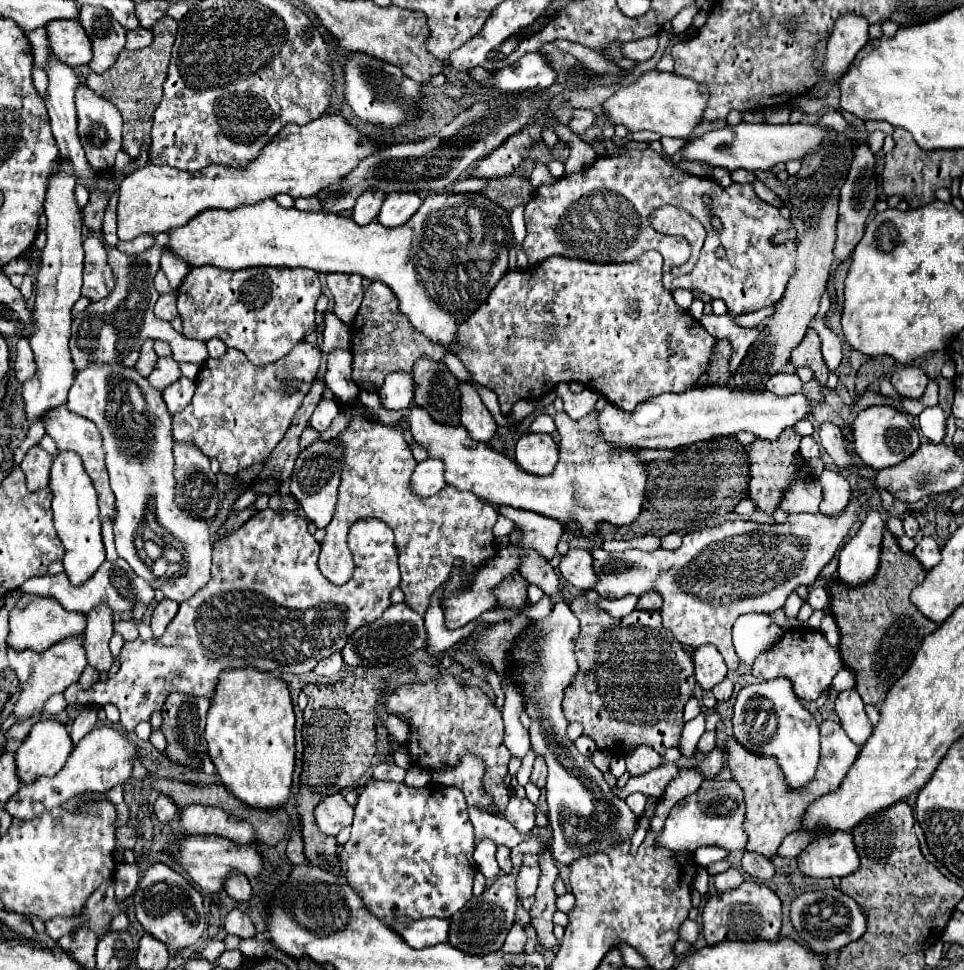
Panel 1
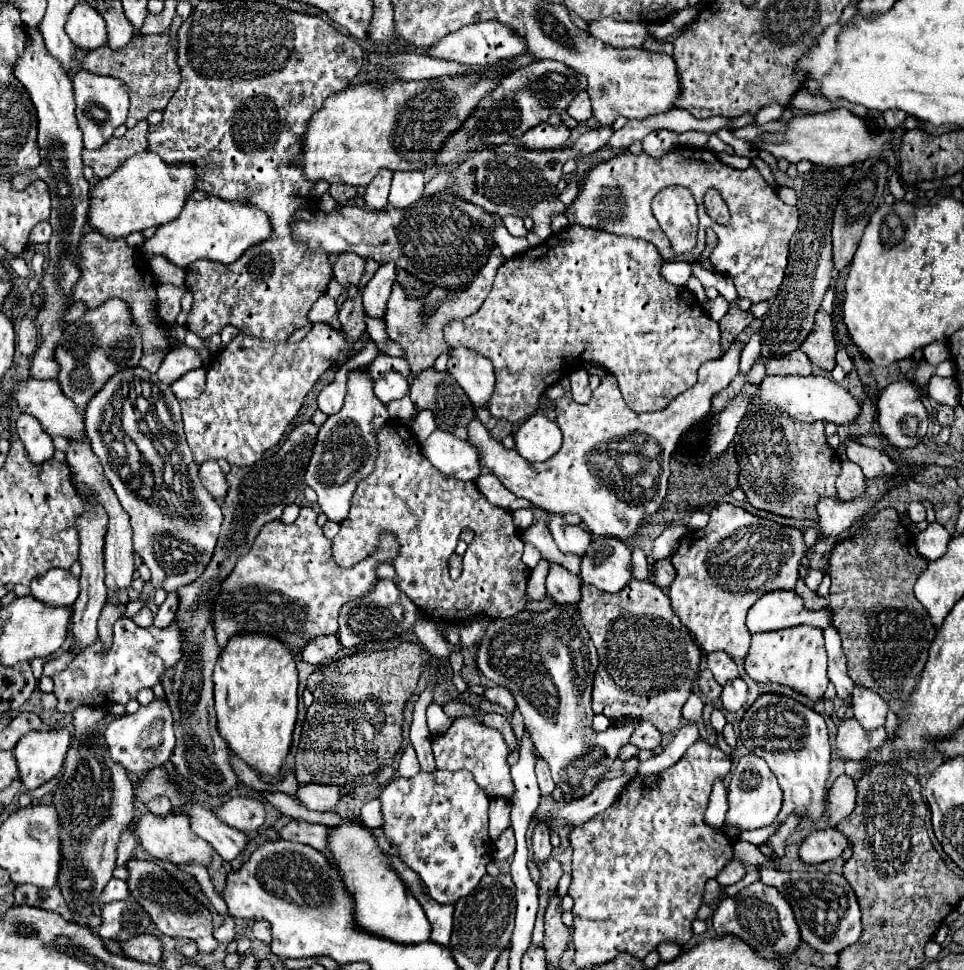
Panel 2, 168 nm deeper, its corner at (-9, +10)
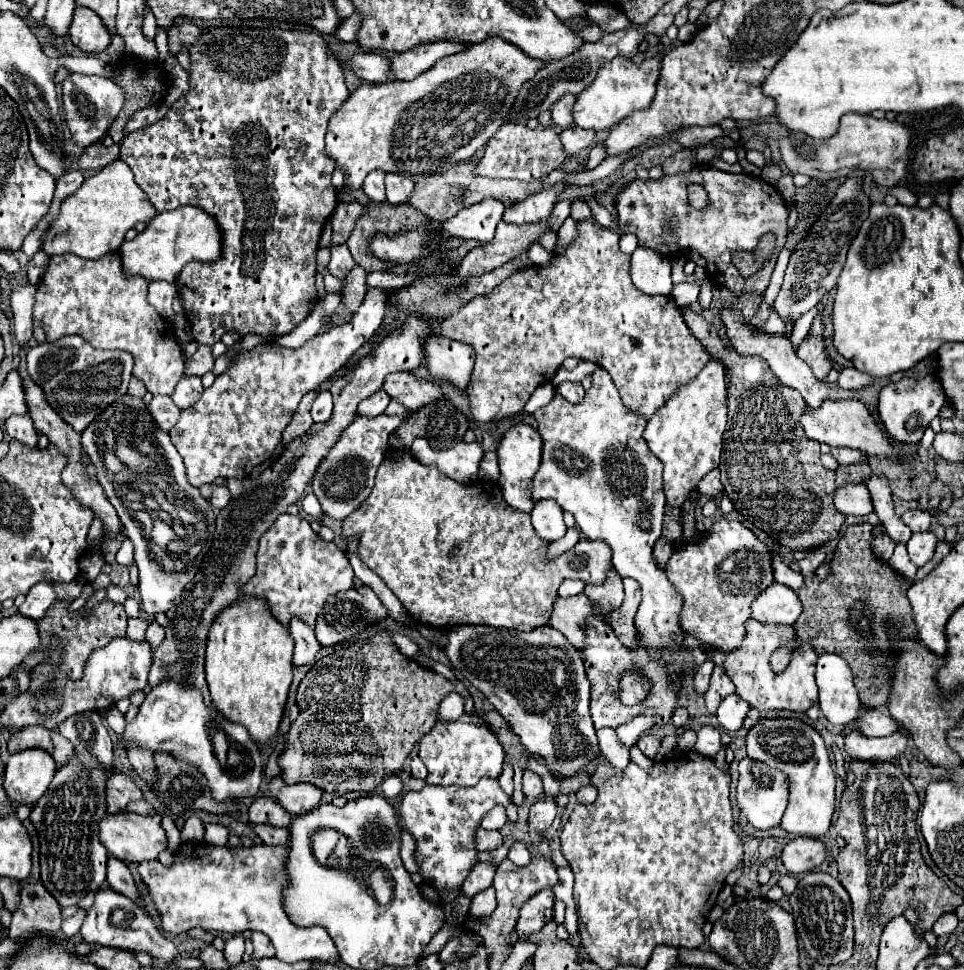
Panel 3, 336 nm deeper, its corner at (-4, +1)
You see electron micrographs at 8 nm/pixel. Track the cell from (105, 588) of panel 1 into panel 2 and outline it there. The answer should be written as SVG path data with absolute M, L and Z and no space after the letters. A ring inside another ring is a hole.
M52 569L42 577L36 577L30 583L32 597L52 605L52 607L70 607L80 595L78 579L64 569Z

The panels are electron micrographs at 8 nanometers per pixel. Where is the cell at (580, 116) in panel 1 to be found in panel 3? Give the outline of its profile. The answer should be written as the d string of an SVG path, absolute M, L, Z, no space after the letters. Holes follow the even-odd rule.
M563 96L561 102L555 102L555 106L551 106L553 122L559 128L573 128L575 126L575 122L573 122L573 104L575 104L575 98Z

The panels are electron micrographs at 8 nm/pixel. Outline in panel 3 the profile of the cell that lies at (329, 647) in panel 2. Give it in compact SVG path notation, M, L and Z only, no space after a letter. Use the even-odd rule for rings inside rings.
M293 618L289 624L289 634L295 640L295 656L293 656L293 664L295 666L305 666L309 662L315 660L317 652L321 650L315 634L311 628L305 626L305 622L299 622L299 618Z

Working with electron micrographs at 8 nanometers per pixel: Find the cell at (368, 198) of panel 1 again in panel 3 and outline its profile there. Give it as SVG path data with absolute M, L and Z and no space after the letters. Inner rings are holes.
M375 170L371 174L367 174L365 184L363 184L363 192L367 194L367 198L373 204L383 204L385 202L385 184L383 184L385 172L383 170Z

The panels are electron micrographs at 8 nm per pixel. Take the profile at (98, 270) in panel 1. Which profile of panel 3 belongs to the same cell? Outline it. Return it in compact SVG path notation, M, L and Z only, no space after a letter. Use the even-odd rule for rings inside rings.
M111 252L99 260L85 260L75 254L51 256L49 266L39 280L33 306L33 324L43 326L47 342L57 338L79 334L87 338L95 348L119 348L133 356L133 376L141 378L151 394L173 394L175 384L183 378L183 352L175 340L175 334L169 332L169 324L157 314L157 310L147 302L147 280L143 276L127 276L123 270L121 254Z

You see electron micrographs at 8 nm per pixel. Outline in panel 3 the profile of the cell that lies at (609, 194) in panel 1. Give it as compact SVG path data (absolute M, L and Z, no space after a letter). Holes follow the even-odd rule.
M693 166L689 172L679 172L673 176L663 176L661 180L639 180L625 184L621 192L615 196L615 210L617 210L617 226L621 234L635 234L639 238L639 246L651 248L667 258L677 256L685 250L695 250L707 262L707 274L711 276L713 284L725 286L735 294L743 292L757 292L763 294L771 272L775 268L775 260L779 250L785 246L787 238L787 218L789 210L781 198L781 194L771 184L753 178L749 174L727 174L715 170L713 166ZM701 184L709 192L709 206L705 210L695 210L687 202L687 186ZM663 220L673 220L673 232L663 230ZM767 232L777 236L773 262L767 262L761 272L743 278L733 264L733 254L737 250L753 252L759 244L759 238Z

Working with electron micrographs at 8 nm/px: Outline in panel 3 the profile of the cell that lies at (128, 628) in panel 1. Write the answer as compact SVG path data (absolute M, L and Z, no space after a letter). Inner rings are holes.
M131 618L129 620L129 628L127 628L127 638L131 640L145 640L145 630L147 630L147 622L141 618Z

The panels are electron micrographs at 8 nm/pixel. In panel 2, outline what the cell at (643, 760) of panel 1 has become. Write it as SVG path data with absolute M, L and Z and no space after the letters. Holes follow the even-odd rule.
M640 721L632 733L632 739L630 739L630 743L638 745L640 749L658 749L660 741L662 741L660 731L648 721Z

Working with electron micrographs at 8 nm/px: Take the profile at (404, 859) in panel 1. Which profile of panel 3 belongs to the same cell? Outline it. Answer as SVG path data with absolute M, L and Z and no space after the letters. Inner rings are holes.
M483 778L477 786L431 786L427 784L419 792L403 792L397 806L399 822L415 838L415 862L417 872L423 876L423 882L431 884L435 890L449 894L455 888L461 888L477 860L477 842L475 834L481 826L483 816L495 806L503 804L507 817L515 822L518 819L518 807L511 804L509 796L501 790L499 782Z

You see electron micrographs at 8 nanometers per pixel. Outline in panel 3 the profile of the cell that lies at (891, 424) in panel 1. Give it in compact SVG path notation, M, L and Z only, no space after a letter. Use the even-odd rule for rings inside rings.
M925 376L925 378L903 378L899 382L891 382L879 392L879 416L887 430L887 434L903 444L919 444L925 428L929 422L939 414L939 410L945 404L943 386L937 376Z

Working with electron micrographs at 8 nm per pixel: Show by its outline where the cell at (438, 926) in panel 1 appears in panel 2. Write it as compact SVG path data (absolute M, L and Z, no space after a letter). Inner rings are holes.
M344 819L342 823L330 827L330 845L326 859L338 869L344 887L352 893L354 911L352 921L358 929L376 933L388 941L398 941L400 945L424 943L430 937L430 923L420 909L420 903L412 897L412 891L392 873L388 865L388 855L376 845L372 829L364 825L362 819Z

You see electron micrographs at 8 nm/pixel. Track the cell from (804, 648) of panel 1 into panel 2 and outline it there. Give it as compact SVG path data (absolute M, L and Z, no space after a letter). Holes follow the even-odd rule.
M800 625L800 627L788 627L788 629L768 631L768 633L754 633L750 651L746 655L746 673L750 679L758 683L786 685L806 695L812 701L822 699L828 685L826 649L824 649L822 629Z

